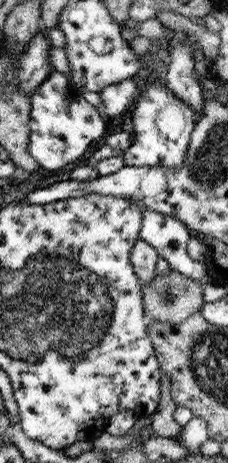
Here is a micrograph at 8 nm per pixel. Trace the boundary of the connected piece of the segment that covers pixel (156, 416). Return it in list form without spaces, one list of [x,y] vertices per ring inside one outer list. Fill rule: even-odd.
[[[161,373],[159,385],[160,401],[156,411],[150,415],[150,427],[153,436],[172,439],[180,433],[181,426],[172,417],[176,404],[170,399],[170,389],[168,389],[166,373]]]

